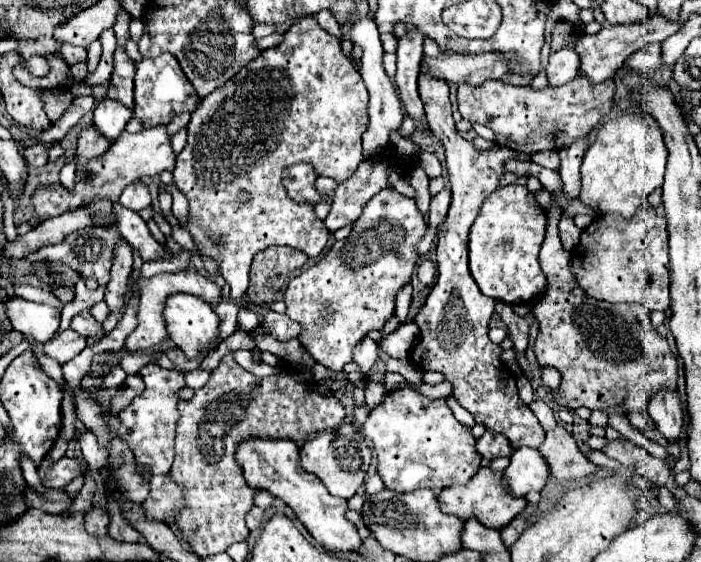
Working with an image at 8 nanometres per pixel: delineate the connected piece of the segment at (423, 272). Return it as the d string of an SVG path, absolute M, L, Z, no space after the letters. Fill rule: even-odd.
M424 258L416 270L418 274L418 280L424 284L424 286L430 286L434 282L434 274L436 274L436 264L428 258Z

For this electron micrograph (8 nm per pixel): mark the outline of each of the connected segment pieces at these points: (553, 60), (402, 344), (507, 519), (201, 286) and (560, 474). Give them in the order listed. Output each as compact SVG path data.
M570 34L570 38L566 40L566 48L550 54L548 64L546 64L546 74L548 74L548 82L550 86L562 86L566 82L570 82L570 78L574 78L580 70L580 58L574 50L574 42L580 34Z
M414 322L400 324L398 330L394 330L388 338L382 340L384 352L388 352L392 358L408 358L418 344L418 332L420 330Z
M480 468L478 474L474 474L474 478L470 478L470 482L466 482L464 486L450 486L442 490L438 496L438 504L440 504L440 510L446 514L458 516L460 520L468 520L474 516L478 518L480 524L496 530L508 526L526 508L524 498L512 496L502 486L502 472L492 472L490 468Z
M190 264L190 268L186 272L176 272L176 274L158 274L154 278L140 278L138 282L140 288L140 306L138 306L138 326L136 330L126 338L126 348L128 350L146 350L146 348L156 348L164 338L168 338L166 334L166 326L164 326L164 318L162 318L162 308L168 296L178 294L178 292L186 292L186 294L194 294L206 302L210 302L212 306L218 304L220 298L220 288L214 282L208 282L204 276L200 276L194 266Z
M556 426L552 432L548 432L538 450L548 462L550 474L556 480L580 480L598 472L598 466L594 466L578 450L574 438L562 426Z

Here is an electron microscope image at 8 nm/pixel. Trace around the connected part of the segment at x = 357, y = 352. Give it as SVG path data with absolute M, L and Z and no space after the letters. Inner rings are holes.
M366 336L366 338L362 338L362 342L358 342L358 346L354 346L352 360L358 364L358 372L362 372L366 376L372 370L376 356L378 356L378 344Z

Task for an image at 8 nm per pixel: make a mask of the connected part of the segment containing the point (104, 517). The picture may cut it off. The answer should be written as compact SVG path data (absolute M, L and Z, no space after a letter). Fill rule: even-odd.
M92 508L86 512L86 532L92 536L104 536L108 532L110 518L102 508Z

